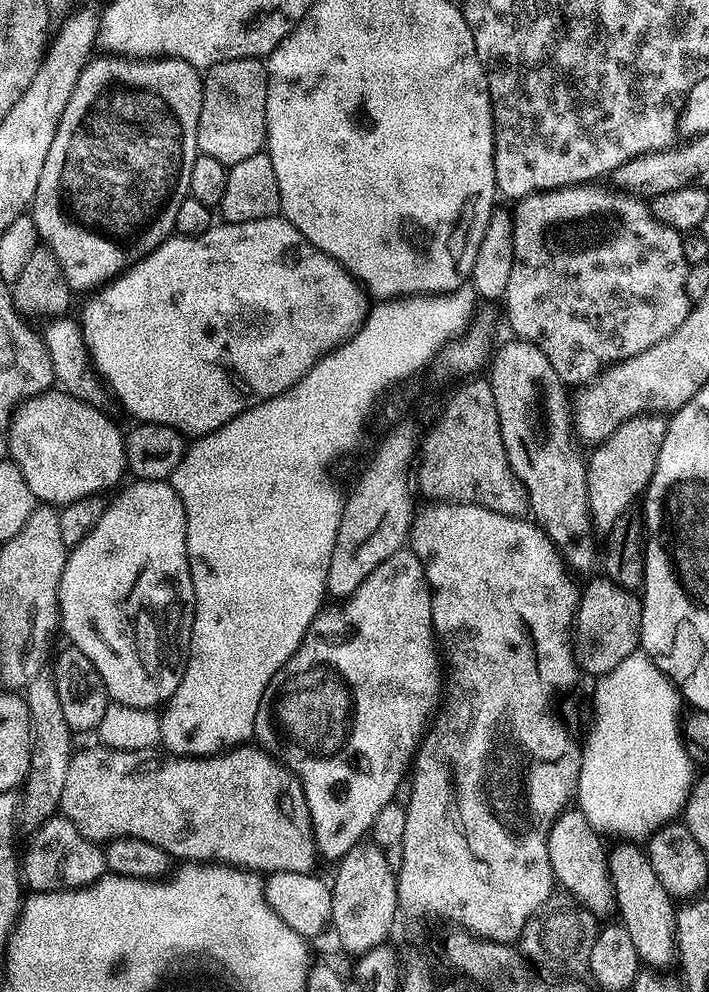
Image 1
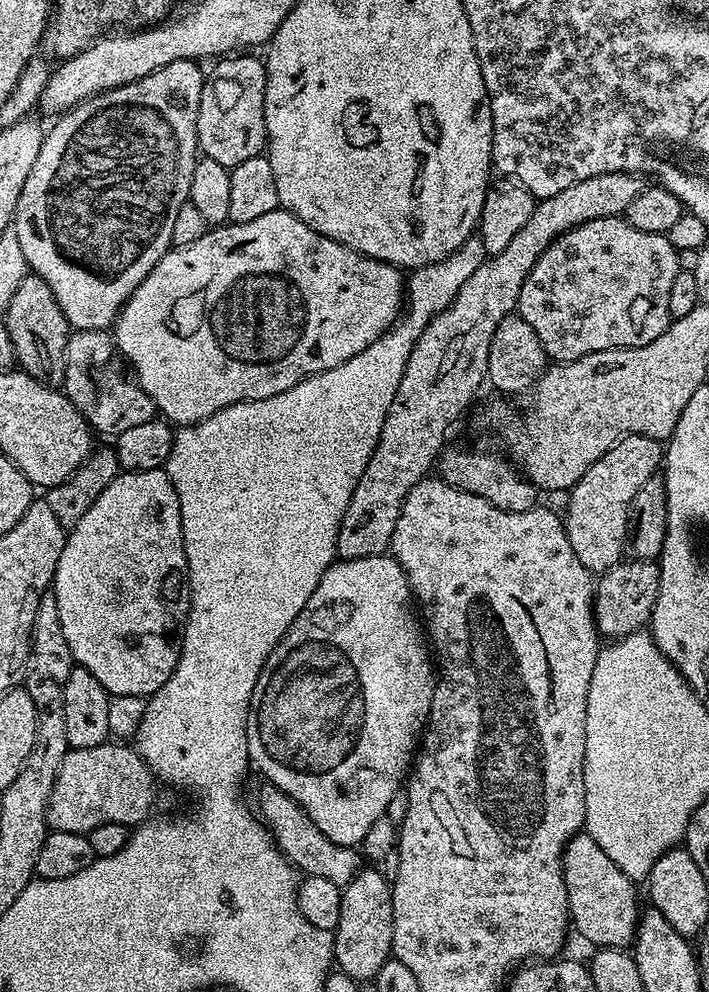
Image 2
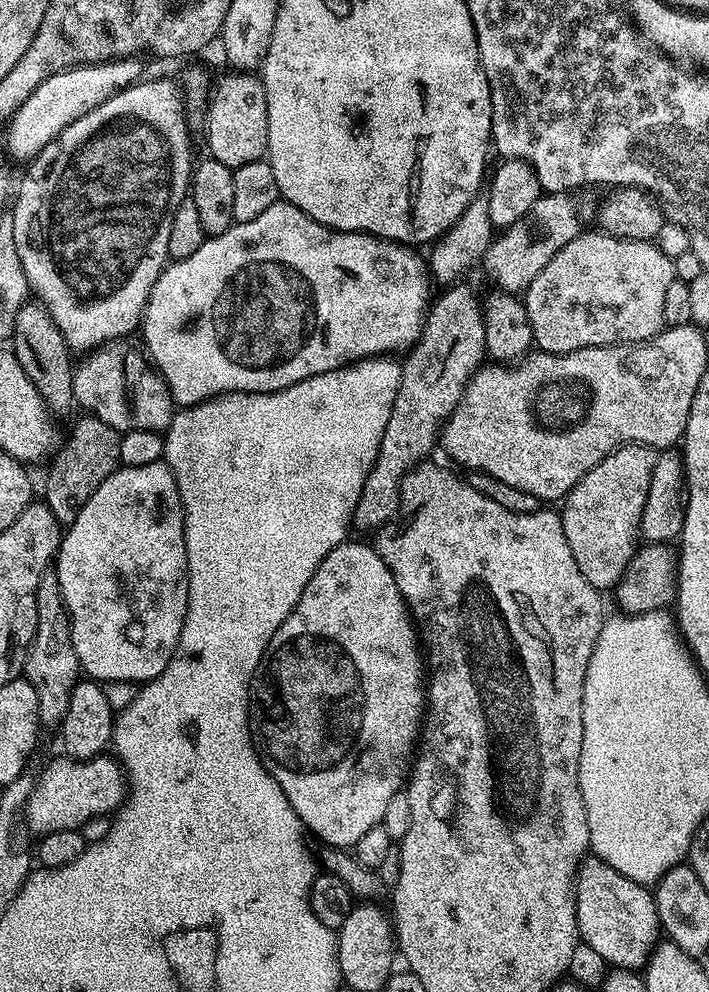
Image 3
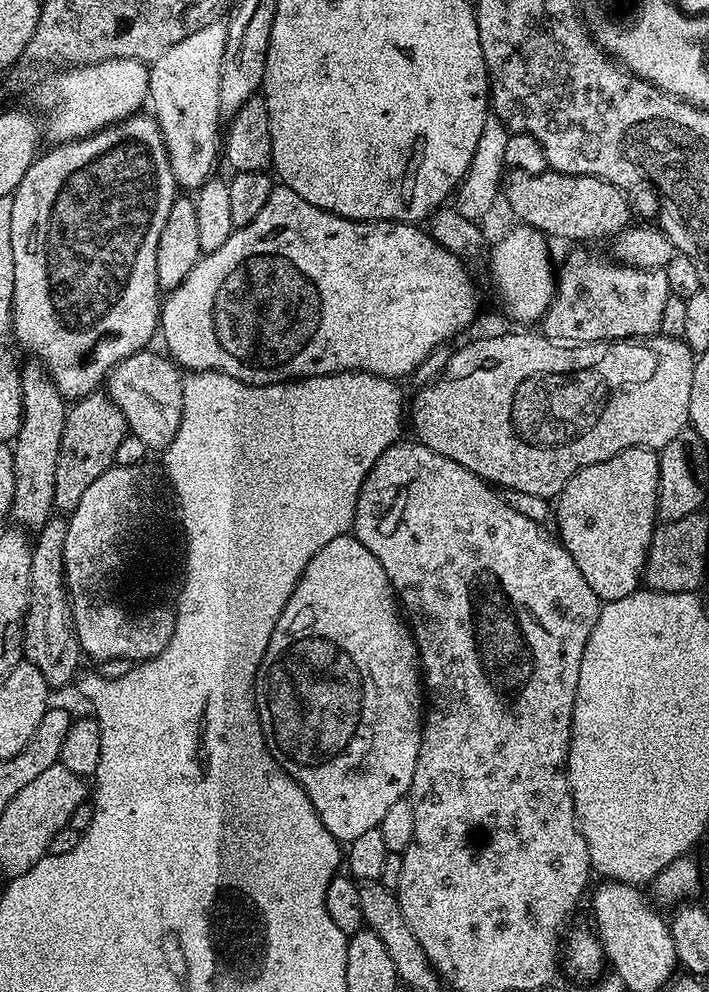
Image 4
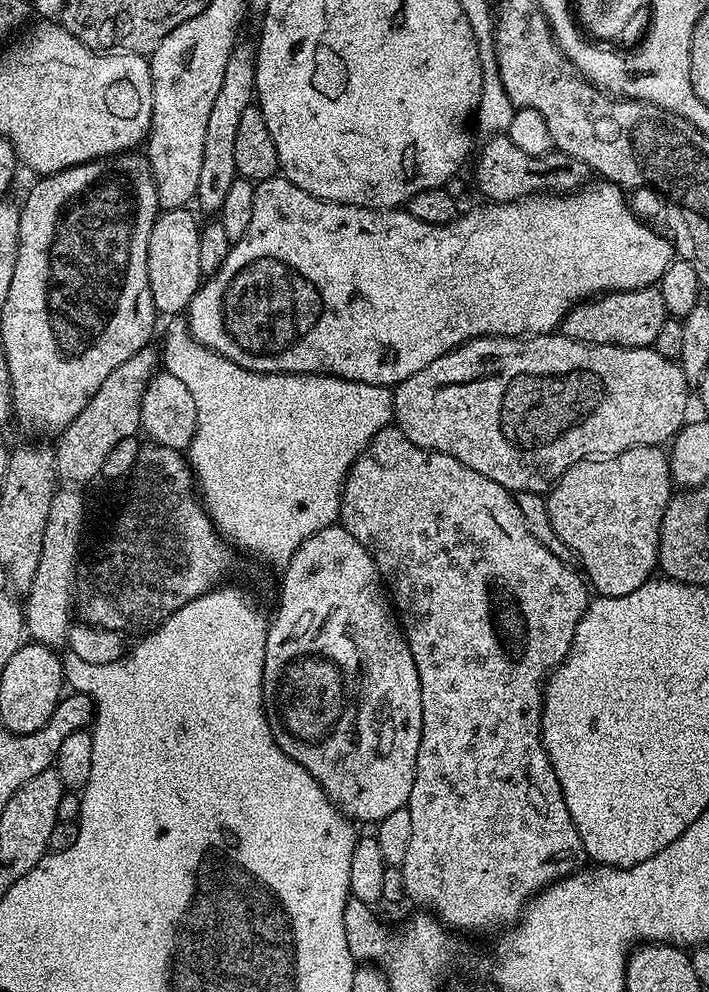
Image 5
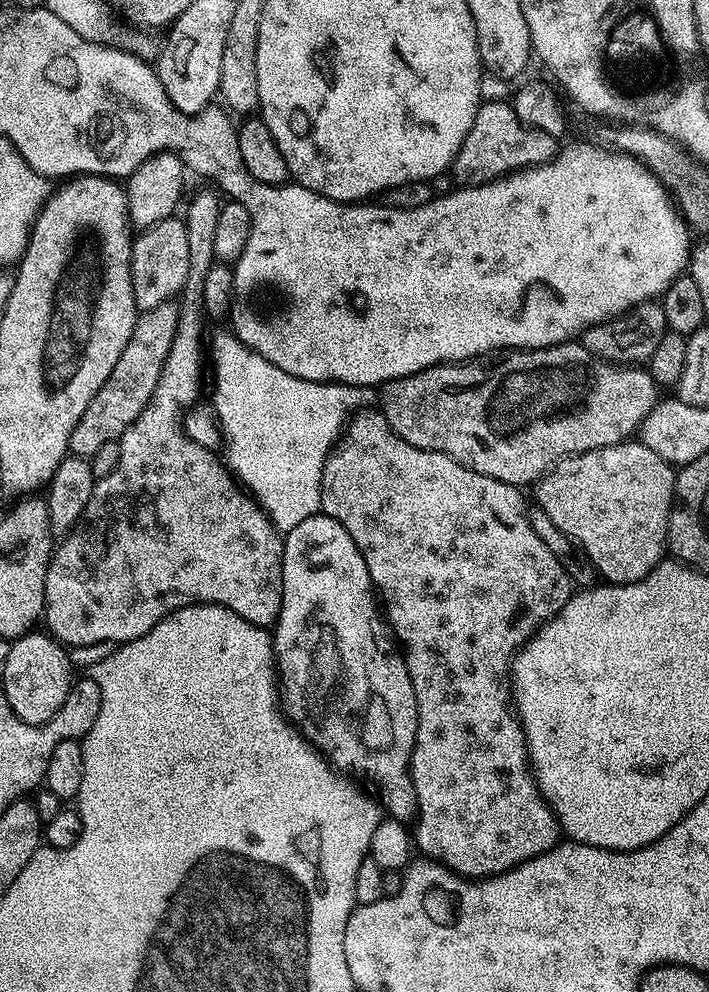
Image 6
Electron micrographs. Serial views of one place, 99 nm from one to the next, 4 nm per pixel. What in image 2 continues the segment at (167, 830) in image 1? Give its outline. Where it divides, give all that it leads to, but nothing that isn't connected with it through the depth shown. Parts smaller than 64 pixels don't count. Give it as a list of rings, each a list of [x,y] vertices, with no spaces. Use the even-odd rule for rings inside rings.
[[[105,742],[89,748],[73,748],[64,755],[48,803],[48,826],[51,831],[86,834],[94,830],[94,826],[102,826],[106,822],[139,826],[153,815],[152,803],[156,800],[158,781],[135,747],[128,745],[127,748],[126,745],[124,742]],[[261,783],[260,808],[258,815],[263,823],[268,825],[273,840],[280,847],[280,852],[304,876],[317,876],[327,878],[341,886],[349,884],[360,872],[362,856],[355,847],[347,844],[335,844],[314,826],[314,822],[300,807],[294,798],[290,798],[282,790],[273,788],[271,784]]]

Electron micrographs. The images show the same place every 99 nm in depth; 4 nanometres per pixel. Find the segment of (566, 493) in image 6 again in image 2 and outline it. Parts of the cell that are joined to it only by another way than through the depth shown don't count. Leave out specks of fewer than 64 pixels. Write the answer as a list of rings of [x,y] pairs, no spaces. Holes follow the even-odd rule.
[[[625,436],[617,442],[567,493],[568,513],[563,513],[564,529],[578,554],[578,562],[593,574],[603,574],[621,563],[628,543],[628,511],[646,478],[661,471],[665,445],[654,438]]]

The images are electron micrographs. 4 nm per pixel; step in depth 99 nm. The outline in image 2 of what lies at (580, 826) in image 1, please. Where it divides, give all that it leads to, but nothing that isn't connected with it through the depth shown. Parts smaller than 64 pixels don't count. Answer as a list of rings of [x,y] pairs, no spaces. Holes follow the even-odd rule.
[[[577,834],[564,846],[564,881],[568,914],[577,928],[596,948],[627,949],[635,941],[642,904],[636,901],[637,885],[610,858],[606,850],[587,834]]]

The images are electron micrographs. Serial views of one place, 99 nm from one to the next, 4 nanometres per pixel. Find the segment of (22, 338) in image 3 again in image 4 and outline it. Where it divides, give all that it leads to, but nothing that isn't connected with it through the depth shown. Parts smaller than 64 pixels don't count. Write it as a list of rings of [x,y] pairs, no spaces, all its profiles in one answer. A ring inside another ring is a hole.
[[[39,362],[20,368],[22,386],[22,426],[11,445],[14,462],[14,502],[11,519],[25,529],[39,530],[54,512],[54,482],[58,466],[58,450],[62,446],[62,426],[66,426],[66,398],[56,388],[48,369]]]

